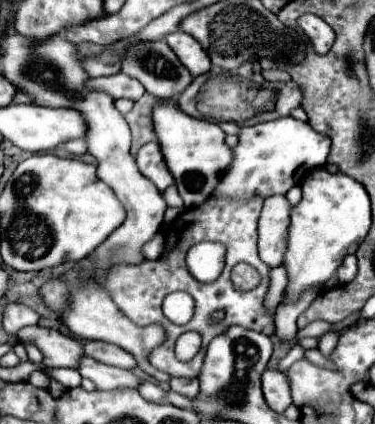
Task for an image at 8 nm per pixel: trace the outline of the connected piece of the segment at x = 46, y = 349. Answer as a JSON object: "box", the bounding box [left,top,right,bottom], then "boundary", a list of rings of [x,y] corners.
{"box":[18,324,82,368],"boundary":[[[40,324],[20,330],[18,340],[32,342],[44,354],[44,368],[76,368],[82,358],[82,342],[66,336],[58,330],[44,328]]]}

